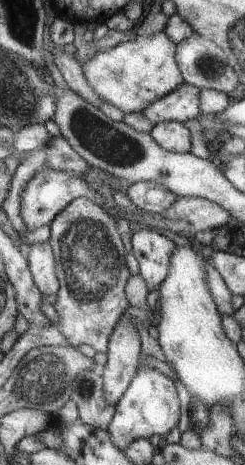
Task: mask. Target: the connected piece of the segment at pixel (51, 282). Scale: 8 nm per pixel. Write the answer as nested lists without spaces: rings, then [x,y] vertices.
[[[36,242],[26,251],[31,274],[44,297],[56,294],[59,279],[55,268],[55,255],[49,242]]]

